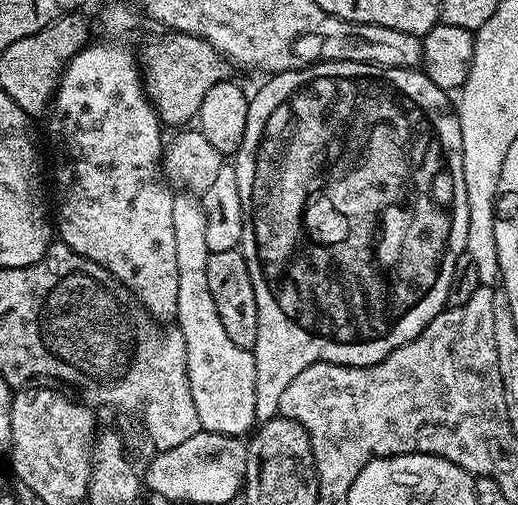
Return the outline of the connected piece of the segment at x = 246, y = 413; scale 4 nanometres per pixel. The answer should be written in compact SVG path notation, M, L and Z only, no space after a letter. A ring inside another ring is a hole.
M186 190L175 195L172 227L176 233L176 274L180 277L180 294L176 294L176 327L184 334L188 386L192 386L196 414L200 414L203 432L245 437L258 420L256 362L251 349L236 346L236 342L228 338L220 323L220 314L216 314L216 302L212 302L212 290L208 290L208 258L211 252L208 250L206 211L197 195Z

